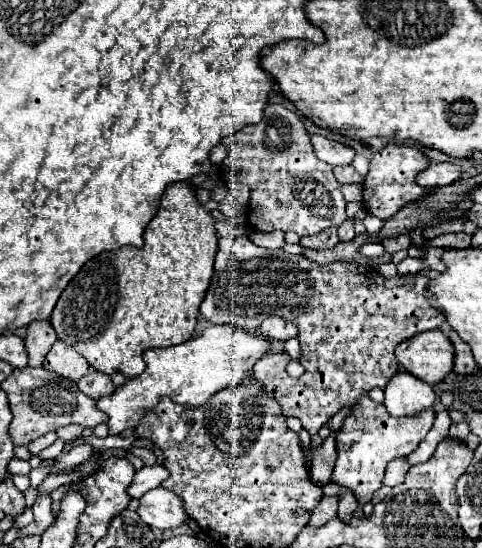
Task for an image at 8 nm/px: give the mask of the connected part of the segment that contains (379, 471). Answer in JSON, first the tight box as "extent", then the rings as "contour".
{"extent":[331,396,435,506],"contour":[[[361,396],[359,402],[353,406],[351,414],[345,420],[343,428],[337,436],[337,466],[333,468],[331,482],[347,486],[353,490],[357,502],[363,506],[371,500],[373,492],[381,488],[385,466],[395,458],[405,458],[411,454],[417,444],[425,438],[431,430],[435,418],[435,410],[425,410],[421,418],[393,418],[384,404],[373,402],[369,396]]]}

